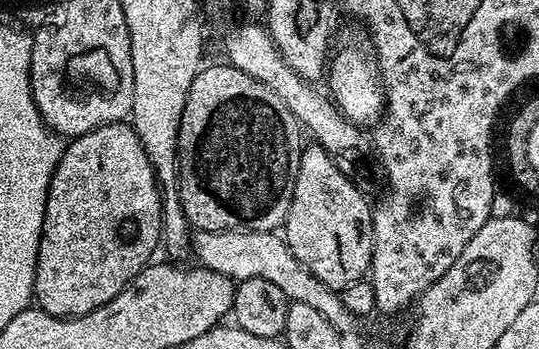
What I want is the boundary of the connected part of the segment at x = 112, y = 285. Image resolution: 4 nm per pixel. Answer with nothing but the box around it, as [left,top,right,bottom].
[32,121,163,318]

